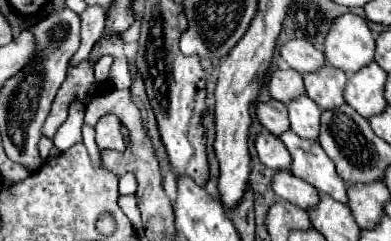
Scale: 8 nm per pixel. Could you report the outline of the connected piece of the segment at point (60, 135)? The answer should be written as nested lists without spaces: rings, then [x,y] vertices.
[[[73,100],[73,104],[69,106],[69,118],[63,122],[63,126],[57,130],[57,134],[53,138],[55,148],[65,152],[73,144],[79,144],[81,142],[81,126],[83,126],[83,102]]]

